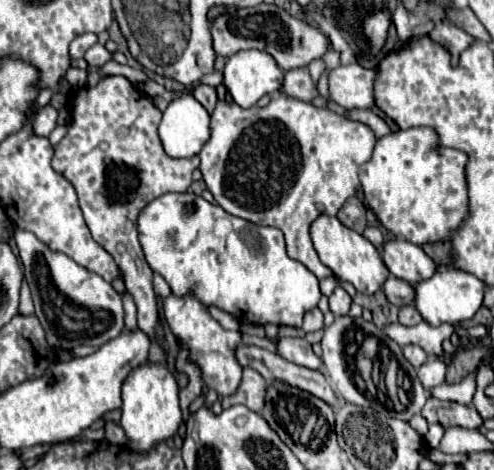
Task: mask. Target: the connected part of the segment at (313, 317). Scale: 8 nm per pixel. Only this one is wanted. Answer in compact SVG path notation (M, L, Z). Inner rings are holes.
M313 308L311 312L305 314L305 322L303 322L303 332L315 332L315 330L321 330L325 328L323 324L323 314L319 308Z

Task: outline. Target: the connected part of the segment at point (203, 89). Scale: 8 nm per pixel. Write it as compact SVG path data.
M197 86L195 92L193 92L193 96L195 96L209 112L211 112L211 110L215 108L215 104L217 104L217 92L215 92L213 86Z

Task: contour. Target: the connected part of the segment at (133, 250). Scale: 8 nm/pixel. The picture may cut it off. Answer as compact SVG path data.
M105 76L93 88L79 88L71 106L71 124L67 136L55 146L53 170L63 174L77 190L93 238L115 258L123 272L123 282L137 304L139 328L155 340L153 270L137 238L137 216L151 200L167 192L185 192L191 186L193 170L199 168L199 156L175 160L165 154L157 134L161 110L125 76Z

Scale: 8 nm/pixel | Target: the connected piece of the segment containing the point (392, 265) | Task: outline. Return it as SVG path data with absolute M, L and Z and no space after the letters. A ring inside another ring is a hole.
M391 240L385 244L383 262L389 272L409 284L427 280L435 274L435 262L423 252L421 246L407 240Z

